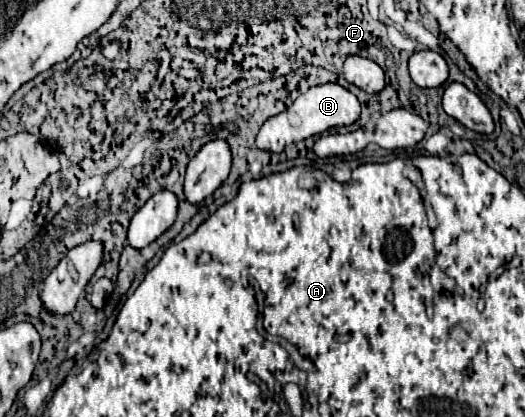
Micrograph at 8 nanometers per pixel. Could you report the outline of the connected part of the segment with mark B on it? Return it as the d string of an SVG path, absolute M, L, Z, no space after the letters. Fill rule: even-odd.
M335 83L317 85L317 87L311 87L307 93L303 93L287 111L283 111L263 123L263 127L257 135L257 147L261 151L281 153L285 149L285 145L291 141L303 141L311 135L321 135L333 127L353 125L359 119L359 113L361 113L361 107L353 93L349 93L347 89L343 89L341 85L335 85Z

